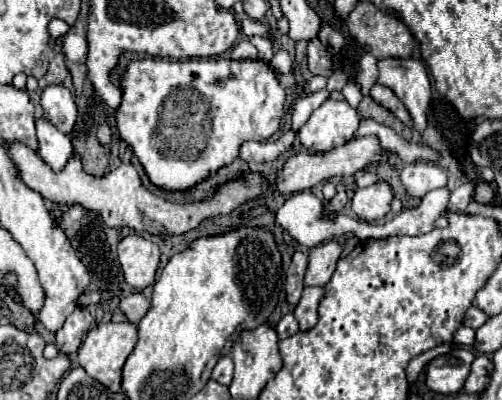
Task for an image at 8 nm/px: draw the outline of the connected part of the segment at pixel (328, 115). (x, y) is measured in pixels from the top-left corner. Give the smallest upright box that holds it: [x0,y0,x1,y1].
[298,99,358,153]

